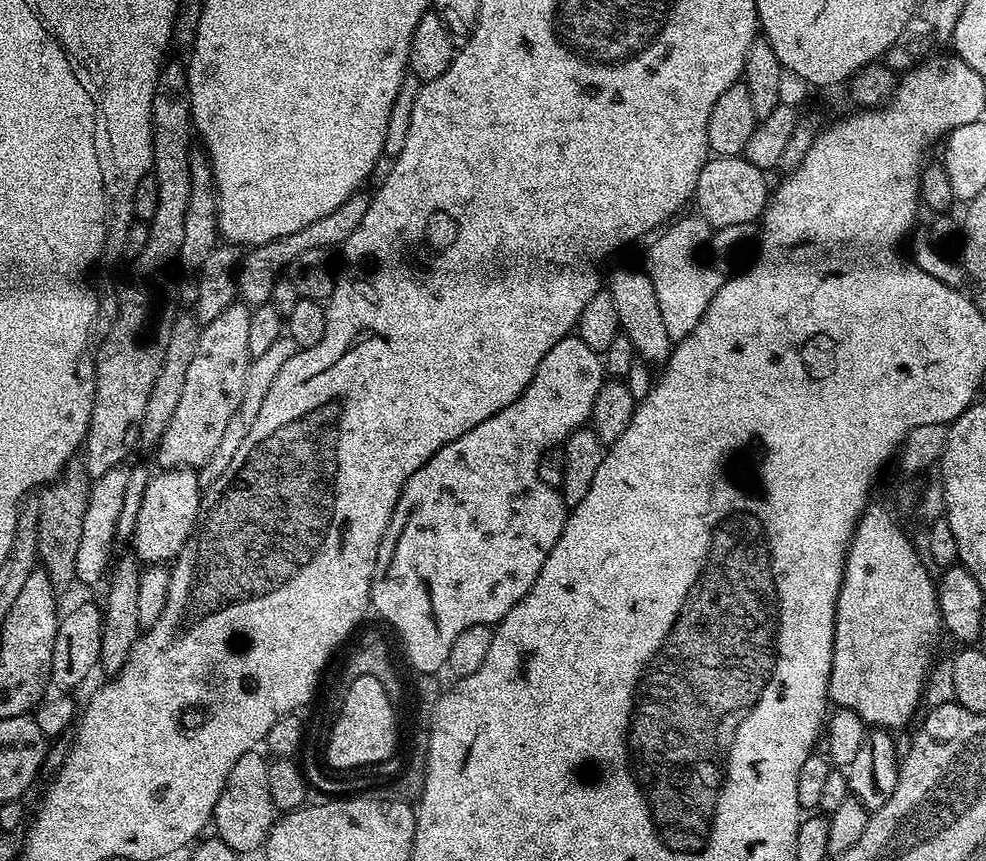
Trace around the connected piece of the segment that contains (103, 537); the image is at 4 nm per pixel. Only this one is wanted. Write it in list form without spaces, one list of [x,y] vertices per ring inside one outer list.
[[[127,463],[114,466],[114,470],[106,470],[106,474],[95,477],[91,481],[92,489],[86,492],[88,505],[86,514],[82,518],[82,539],[78,545],[78,555],[74,561],[76,579],[81,585],[96,584],[109,575],[110,565],[113,563],[112,543],[117,543],[116,527],[118,514],[121,513],[122,502],[129,485],[131,467]]]

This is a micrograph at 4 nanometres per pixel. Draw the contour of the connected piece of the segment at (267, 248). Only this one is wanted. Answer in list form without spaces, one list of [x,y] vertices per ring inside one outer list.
[[[361,190],[355,192],[338,210],[331,214],[326,214],[326,218],[318,218],[318,222],[310,222],[310,226],[302,226],[302,230],[294,230],[294,234],[286,234],[277,240],[271,240],[265,244],[255,245],[248,257],[241,259],[238,264],[238,271],[234,277],[236,290],[239,299],[249,306],[257,304],[267,304],[271,301],[271,292],[274,290],[275,282],[281,279],[282,273],[298,258],[298,254],[306,254],[306,250],[318,250],[326,248],[335,249],[337,246],[343,246],[358,230],[358,222],[366,215],[370,196],[367,191]]]

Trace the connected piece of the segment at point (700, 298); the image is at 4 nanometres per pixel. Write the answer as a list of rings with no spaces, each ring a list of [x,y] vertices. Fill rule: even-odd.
[[[681,215],[664,230],[666,232],[661,231],[655,237],[657,240],[649,246],[648,257],[643,264],[650,282],[654,282],[654,294],[658,294],[658,307],[666,322],[666,334],[670,334],[674,342],[698,326],[702,314],[706,314],[706,306],[710,306],[722,283],[721,273],[707,263],[704,265],[699,256],[700,247],[709,243],[714,229],[704,216],[691,215]]]

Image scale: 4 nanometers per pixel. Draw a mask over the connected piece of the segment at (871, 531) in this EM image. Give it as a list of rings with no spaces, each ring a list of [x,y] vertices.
[[[872,502],[864,509],[859,522],[856,524],[856,529],[852,531],[852,540],[848,544],[848,554],[844,557],[844,580],[840,584],[840,593],[836,603],[834,650],[832,651],[832,669],[830,670],[830,682],[828,683],[828,698],[836,708],[845,708],[851,712],[856,712],[858,718],[864,720],[866,725],[885,730],[897,730],[896,728],[906,727],[911,722],[916,707],[919,706],[920,702],[922,704],[922,697],[925,695],[929,675],[934,667],[934,657],[932,658],[932,655],[936,652],[936,639],[942,636],[940,607],[936,597],[937,581],[934,576],[928,573],[929,565],[927,563],[924,565],[920,561],[920,556],[916,553],[911,538],[900,528],[903,528],[901,521],[896,520],[887,507],[884,509],[882,505]]]

